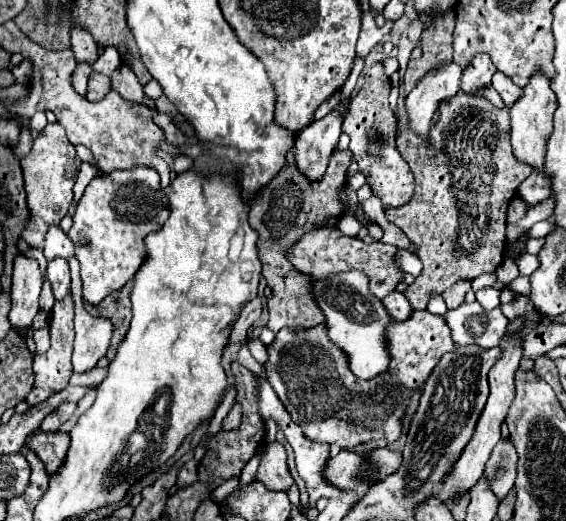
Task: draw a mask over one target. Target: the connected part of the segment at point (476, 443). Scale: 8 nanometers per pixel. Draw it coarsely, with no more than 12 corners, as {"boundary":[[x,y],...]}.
{"boundary":[[523,320],[510,322],[504,355],[488,373],[476,433],[438,493],[450,505],[482,477],[512,403]]}

